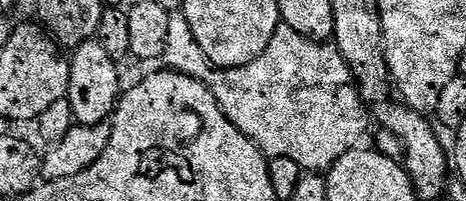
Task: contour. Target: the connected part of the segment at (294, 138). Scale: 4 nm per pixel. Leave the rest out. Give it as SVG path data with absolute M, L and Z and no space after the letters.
M172 19L169 20L164 39L162 61L168 64L165 66L169 70L185 73L195 81L201 81L214 95L228 122L239 133L246 135L246 139L253 141L265 158L281 157L290 159L304 171L324 171L353 148L356 137L362 133L360 124L364 121L364 113L366 117L366 109L360 106L360 99L352 87L351 74L335 44L323 45L322 42L298 35L298 31L281 23L273 31L266 49L252 61L232 69L219 69L213 68L211 62L202 55L188 24L182 19Z

